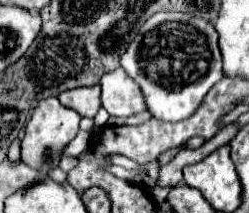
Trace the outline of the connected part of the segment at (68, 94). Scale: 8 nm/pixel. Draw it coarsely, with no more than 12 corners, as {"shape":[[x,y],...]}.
{"shape":[[101,87],[63,91],[59,101],[81,117],[95,117]]}

